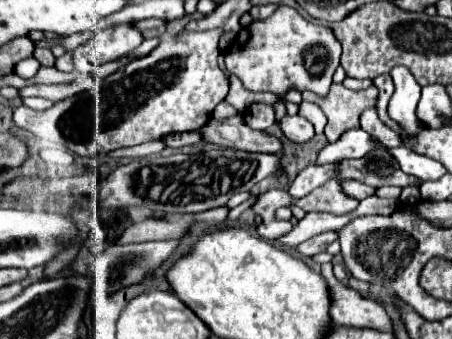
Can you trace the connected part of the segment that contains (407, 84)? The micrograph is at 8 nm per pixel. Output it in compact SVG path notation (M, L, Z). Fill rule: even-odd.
M404 66L392 68L390 76L394 80L396 90L394 90L394 96L390 98L390 104L388 104L388 116L404 130L406 138L412 140L424 128L416 116L416 106L420 100L420 86L414 80L412 72Z

